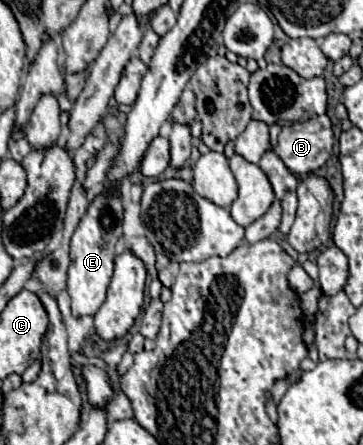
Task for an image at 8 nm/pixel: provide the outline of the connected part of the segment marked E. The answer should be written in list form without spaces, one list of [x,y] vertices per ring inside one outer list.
[[[99,193],[95,201],[89,205],[85,217],[81,219],[73,239],[71,239],[71,265],[67,277],[67,291],[71,295],[71,313],[73,317],[95,315],[107,297],[107,287],[113,275],[113,259],[115,259],[115,243],[121,237],[121,221],[123,221],[123,205],[119,195],[107,197]]]

